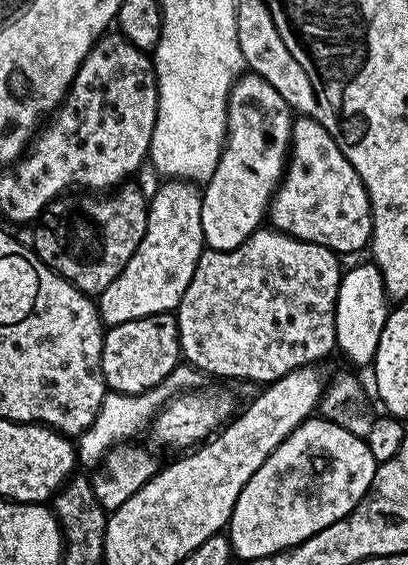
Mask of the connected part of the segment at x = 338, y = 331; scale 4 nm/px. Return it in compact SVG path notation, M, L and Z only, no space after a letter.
M367 263L367 265L358 265L355 269L347 268L342 275L342 282L338 284L338 298L334 308L334 339L337 348L342 349L342 353L354 365L373 366L374 356L380 343L380 331L384 331L384 323L388 316L388 294L386 285L382 281L382 273L377 265Z

